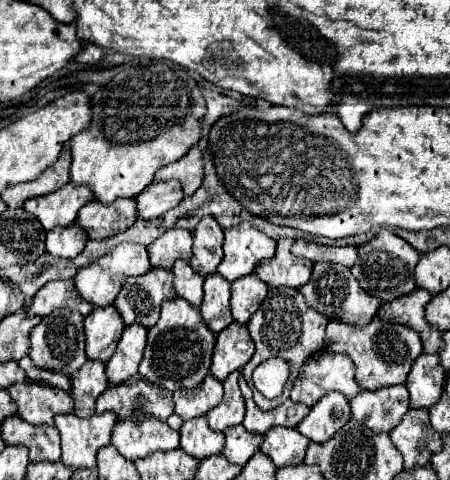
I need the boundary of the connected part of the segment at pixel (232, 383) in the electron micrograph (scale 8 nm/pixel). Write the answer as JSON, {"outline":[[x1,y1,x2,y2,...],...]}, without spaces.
{"outline":[[235,370,227,380,223,380,223,388,225,388,225,396,221,400,221,404,213,410,207,412,207,420,209,420,209,428,215,432,223,432,229,426,237,426,243,422,245,416,245,402,239,390,239,376,241,372]]}

